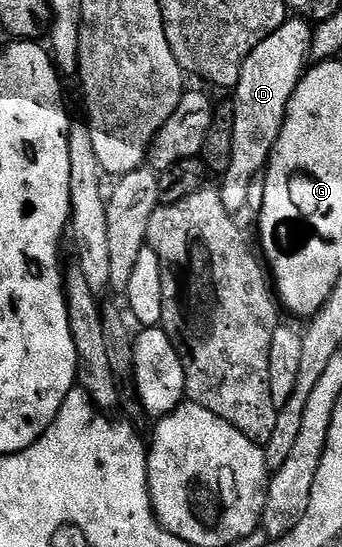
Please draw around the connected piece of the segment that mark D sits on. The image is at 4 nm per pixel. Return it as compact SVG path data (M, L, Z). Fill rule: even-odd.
M287 19L246 57L236 92L232 97L236 115L232 163L228 171L220 177L222 202L226 210L232 214L241 214L240 211L246 209L252 179L259 177L270 163L274 144L278 142L278 136L286 122L290 100L298 82L302 80L302 74L308 68L311 32L311 26L305 20Z

